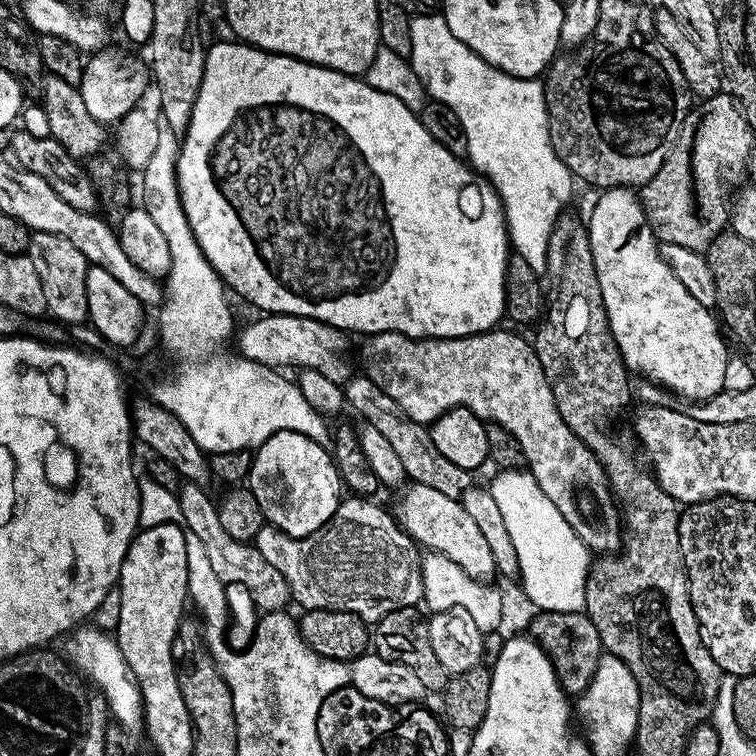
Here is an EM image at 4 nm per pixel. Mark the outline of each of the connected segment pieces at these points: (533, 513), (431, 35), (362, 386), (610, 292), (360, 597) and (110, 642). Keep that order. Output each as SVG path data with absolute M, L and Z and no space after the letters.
M518 468L497 471L490 483L494 502L506 521L506 531L518 553L518 584L524 587L533 609L542 612L583 612L584 591L588 581L590 553L588 547L574 534L570 522L562 518L562 510L542 494L542 486L531 472Z
M443 15L413 16L412 54L410 63L418 79L424 83L425 93L431 99L442 102L458 114L462 130L466 130L468 143L467 159L471 167L492 183L504 207L504 222L508 225L508 238L515 255L530 262L530 270L538 274L547 273L546 256L552 227L572 196L574 177L568 168L554 154L548 133L548 107L544 97L544 85L539 79L518 78L490 66L466 42L458 42L450 34Z
M353 375L352 379L343 385L343 389L345 401L350 408L352 404L353 410L361 416L359 419L374 426L378 430L378 434L382 434L382 438L386 438L386 442L390 442L390 447L397 452L398 458L402 462L405 477L412 484L425 484L434 490L442 490L442 494L457 498L463 497L464 492L473 487L473 473L462 466L454 466L454 462L450 462L450 458L445 458L438 451L438 446L434 446L431 431L425 425L411 420L400 409L398 402L394 402L394 398L390 398L390 394L383 392L369 376Z
M631 188L603 189L598 198L598 204L594 209L593 217L586 222L586 227L588 229L588 237L590 238L590 250L594 254L594 266L598 274L598 282L602 286L602 302L608 315L608 325L629 373L636 374L636 372L641 372L639 375L643 379L651 380L652 383L660 385L661 388L669 393L675 394L677 392L678 395L685 396L683 399L688 402L699 402L722 391L724 379L726 378L726 362L730 355L730 348L722 335L721 325L718 323L717 317L706 306L702 306L702 302L694 299L694 294L690 294L690 290L686 290L686 286L682 286L682 282L678 282L678 278L674 278L674 270L670 270L668 263L660 256L660 244L657 241L656 235L652 233L651 226L648 225L644 208L640 205L639 195Z
M368 498L341 499L336 515L323 528L303 536L301 540L271 526L265 526L258 533L254 541L255 548L260 551L262 558L266 558L266 562L270 562L270 566L278 569L282 578L286 578L292 591L292 600L300 603L301 609L317 608L327 612L342 610L358 614L366 622L375 622L394 610L411 608L423 601L421 549L404 531L393 513L391 516L386 509L372 503L376 502Z
M80 626L67 637L67 640L66 656L71 667L85 677L88 675L101 688L97 689L108 701L111 719L122 725L126 731L133 734L139 733L139 728L141 730L145 727L143 698L140 696L136 677L129 670L126 658L115 639L109 633L102 632L95 626Z

